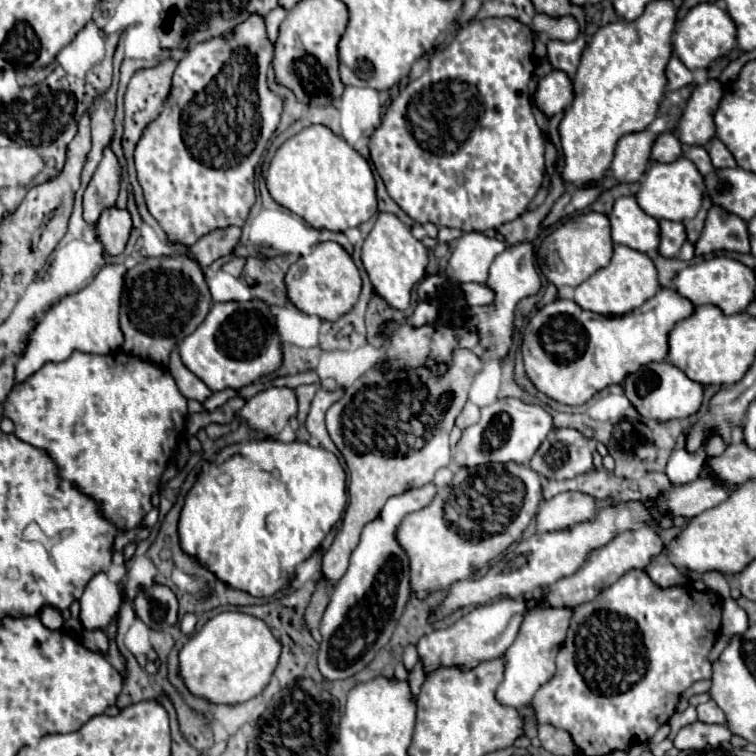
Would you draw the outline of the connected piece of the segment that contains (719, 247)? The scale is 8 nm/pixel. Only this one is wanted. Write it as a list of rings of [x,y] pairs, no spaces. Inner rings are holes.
[[[711,207],[705,219],[705,229],[695,243],[695,255],[707,255],[713,251],[737,251],[749,253],[747,223],[737,215],[725,213],[719,207]]]

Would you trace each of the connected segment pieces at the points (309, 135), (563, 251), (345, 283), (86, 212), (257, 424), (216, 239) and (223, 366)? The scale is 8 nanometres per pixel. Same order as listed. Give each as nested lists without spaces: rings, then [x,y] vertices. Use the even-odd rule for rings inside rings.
[[[311,125],[281,145],[269,163],[265,183],[271,197],[281,207],[299,215],[315,229],[345,231],[349,227],[357,227],[365,223],[369,217],[377,213],[375,179],[373,179],[369,163],[345,139],[341,139],[339,135],[335,135],[331,129],[323,125]]]
[[[583,213],[569,219],[559,229],[545,233],[537,245],[537,265],[541,273],[555,287],[577,287],[587,281],[595,271],[607,267],[613,253],[613,241],[609,233],[609,219],[603,213]]]
[[[319,243],[309,255],[299,257],[289,273],[285,275],[285,289],[287,289],[287,299],[303,313],[319,317],[323,321],[335,321],[341,319],[359,299],[361,291],[361,277],[359,271],[349,257],[349,253],[337,245],[337,243]],[[299,269],[305,269],[301,279],[295,279],[295,273]]]
[[[105,147],[103,159],[101,159],[101,163],[85,191],[85,197],[83,197],[83,217],[87,223],[95,225],[101,211],[115,205],[119,187],[121,187],[119,159],[111,151],[111,147]]]
[[[269,387],[255,397],[247,399],[239,417],[255,433],[265,433],[267,437],[277,437],[281,429],[297,413],[295,391],[287,387]]]
[[[225,227],[225,229],[215,229],[207,235],[203,235],[203,239],[199,239],[199,243],[195,243],[191,247],[191,253],[195,255],[195,259],[201,263],[201,267],[211,265],[215,259],[219,259],[221,255],[227,255],[233,251],[233,247],[237,245],[241,235],[239,227]]]
[[[247,301],[247,303],[213,303],[205,321],[195,329],[193,335],[185,337],[179,345],[179,355],[183,365],[199,377],[211,391],[223,391],[227,387],[241,389],[251,385],[257,377],[277,371],[281,365],[281,341],[273,327],[273,319],[269,315],[269,307],[263,301]]]

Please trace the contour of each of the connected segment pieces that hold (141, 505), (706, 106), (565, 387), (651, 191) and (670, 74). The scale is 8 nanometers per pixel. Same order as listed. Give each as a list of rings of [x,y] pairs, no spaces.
[[[75,351],[71,359],[63,363],[45,363],[31,379],[15,383],[11,395],[7,395],[7,403],[3,403],[3,417],[13,421],[17,439],[47,451],[63,483],[95,499],[103,517],[115,525],[117,531],[125,531],[137,527],[145,513],[153,509],[151,499],[159,493],[167,461],[185,429],[187,399],[181,395],[171,373],[155,363],[129,353],[105,357]]]
[[[709,79],[697,85],[685,105],[685,111],[677,125],[677,137],[687,145],[707,145],[715,135],[713,113],[723,97],[723,85],[719,79]]]
[[[659,289],[655,297],[643,303],[639,309],[633,309],[625,315],[597,315],[591,311],[583,311],[575,301],[559,301],[541,307],[531,319],[523,335],[521,355],[527,379],[537,387],[537,391],[545,393],[547,397],[565,403],[565,405],[583,405],[589,401],[597,391],[623,383],[629,373],[639,371],[639,367],[647,363],[661,363],[667,355],[667,333],[673,329],[677,321],[687,319],[693,313],[695,305],[675,293],[673,289]]]
[[[679,157],[673,163],[651,163],[647,173],[641,177],[641,189],[637,191],[635,199],[639,207],[655,219],[683,221],[697,215],[703,199],[703,189],[703,175],[687,157]]]
[[[675,55],[669,59],[665,75],[667,75],[667,83],[669,83],[671,89],[681,89],[681,87],[693,83],[693,73]]]

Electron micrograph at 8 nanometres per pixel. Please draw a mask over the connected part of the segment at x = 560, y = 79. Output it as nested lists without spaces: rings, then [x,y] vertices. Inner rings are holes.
[[[551,71],[549,75],[545,75],[535,91],[535,105],[537,109],[547,115],[553,117],[555,113],[565,111],[571,101],[573,101],[573,85],[567,77],[567,73],[563,71]]]

